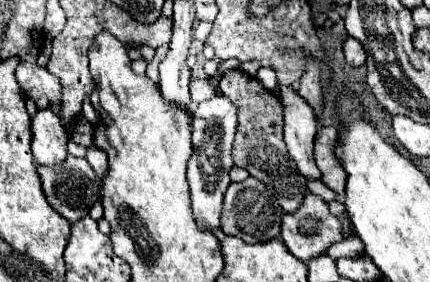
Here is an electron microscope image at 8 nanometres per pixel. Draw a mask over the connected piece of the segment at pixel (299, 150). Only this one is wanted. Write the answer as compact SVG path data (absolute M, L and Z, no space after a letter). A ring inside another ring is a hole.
M276 86L278 100L284 108L284 142L288 146L290 156L296 160L300 174L306 178L320 178L320 170L316 170L312 148L316 136L316 118L308 102L300 98L300 94L292 86Z

